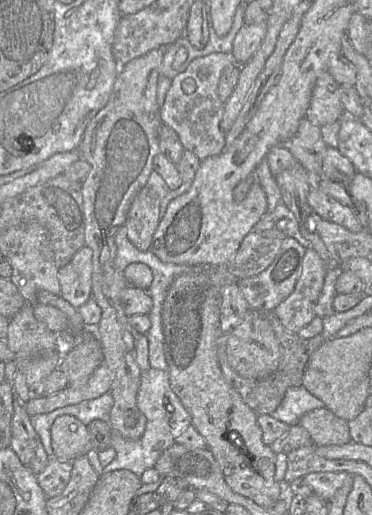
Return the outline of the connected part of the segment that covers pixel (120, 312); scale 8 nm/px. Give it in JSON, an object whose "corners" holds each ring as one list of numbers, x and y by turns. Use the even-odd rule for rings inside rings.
{"corners":[[153,49,120,67,107,104,89,122,78,147,81,159,87,161,91,166,90,172,82,182,84,237,85,246,91,248,93,252,91,297,102,311,100,321,95,328,95,336,101,344,103,364,111,373,109,393,113,396,114,403,108,422,112,430,129,440,137,440,142,437,147,421,137,406,141,370,135,361,135,346,141,334,131,326,129,317,125,314,122,306,121,294,127,282,114,265,116,256,114,236,117,230,125,224,131,203,147,183,153,172,153,159,160,153,158,132,162,122,156,98,162,59,163,49]]}

